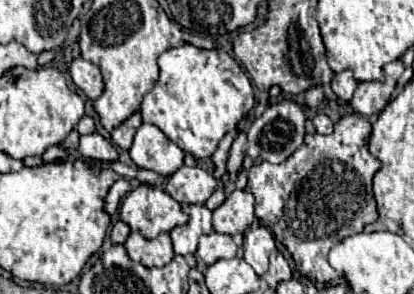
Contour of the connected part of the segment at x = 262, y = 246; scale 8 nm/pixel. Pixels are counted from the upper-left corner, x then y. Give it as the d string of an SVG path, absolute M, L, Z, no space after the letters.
M252 224L244 232L244 260L254 268L258 276L268 270L268 256L274 248L274 236L266 226Z

